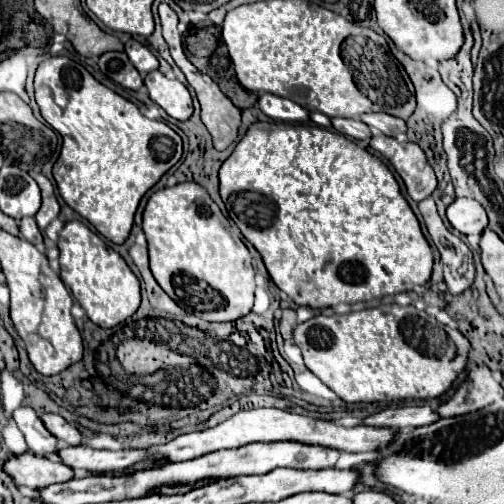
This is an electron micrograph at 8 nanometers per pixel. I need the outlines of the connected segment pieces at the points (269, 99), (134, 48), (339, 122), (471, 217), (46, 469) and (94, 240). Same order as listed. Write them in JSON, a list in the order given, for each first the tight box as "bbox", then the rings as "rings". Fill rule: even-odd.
[{"bbox":[257,94,309,122],"rings":[[[261,94],[257,100],[259,108],[263,114],[267,114],[273,120],[283,120],[283,122],[307,122],[309,120],[309,112],[303,110],[299,104],[275,96],[275,94]]]},{"bbox":[125,40,159,72],"rings":[[[137,40],[125,42],[125,52],[127,52],[129,60],[133,62],[133,66],[139,72],[151,72],[151,70],[155,70],[159,66],[155,54],[147,46],[143,46],[141,42],[137,42]]]},{"bbox":[331,118,371,140],"rings":[[[331,118],[331,124],[337,132],[351,136],[355,140],[369,140],[371,138],[371,128],[359,118]]]},{"bbox":[447,198,487,234],"rings":[[[455,198],[447,206],[447,220],[461,234],[481,234],[487,226],[487,214],[473,198]]]},{"bbox":[5,452,75,494],"rings":[[[31,452],[7,460],[5,472],[13,476],[23,494],[33,494],[37,488],[47,488],[49,484],[61,484],[75,478],[75,472],[63,462],[33,456]]]},{"bbox":[59,220,141,328],"rings":[[[71,220],[59,232],[59,250],[61,280],[67,284],[73,298],[87,312],[93,324],[101,328],[113,328],[135,314],[141,304],[139,280],[121,254],[117,254],[109,242],[105,242],[105,238],[91,232],[83,222]]]}]

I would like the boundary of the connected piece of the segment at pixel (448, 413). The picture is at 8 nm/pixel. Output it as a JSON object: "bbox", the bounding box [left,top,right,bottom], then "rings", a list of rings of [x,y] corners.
{"bbox":[437,368,501,418],"rings":[[[475,368],[459,386],[455,396],[437,408],[437,414],[441,418],[453,418],[465,412],[477,412],[495,402],[497,390],[501,396],[501,384],[493,378],[493,374],[489,374],[487,368]]]}

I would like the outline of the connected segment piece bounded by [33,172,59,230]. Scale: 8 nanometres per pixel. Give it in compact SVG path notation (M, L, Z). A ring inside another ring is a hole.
M33 172L33 178L35 178L35 182L39 184L41 196L43 196L43 204L41 204L39 212L35 214L35 220L37 220L37 226L39 226L41 230L45 230L45 228L53 222L53 218L57 218L57 214L59 214L59 202L57 202L57 198L55 198L53 184L51 184L43 174Z

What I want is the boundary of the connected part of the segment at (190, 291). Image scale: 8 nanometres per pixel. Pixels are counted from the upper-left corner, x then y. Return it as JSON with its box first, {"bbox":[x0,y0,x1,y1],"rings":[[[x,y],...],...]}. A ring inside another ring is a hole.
{"bbox":[143,182,253,322],"rings":[[[181,182],[171,188],[161,188],[147,200],[143,212],[143,232],[149,244],[149,264],[157,284],[185,310],[193,308],[193,298],[201,302],[201,306],[211,308],[207,320],[209,322],[233,322],[243,318],[253,308],[253,266],[251,254],[239,234],[231,228],[229,220],[221,214],[219,206],[211,200],[203,186],[197,182]]]}

